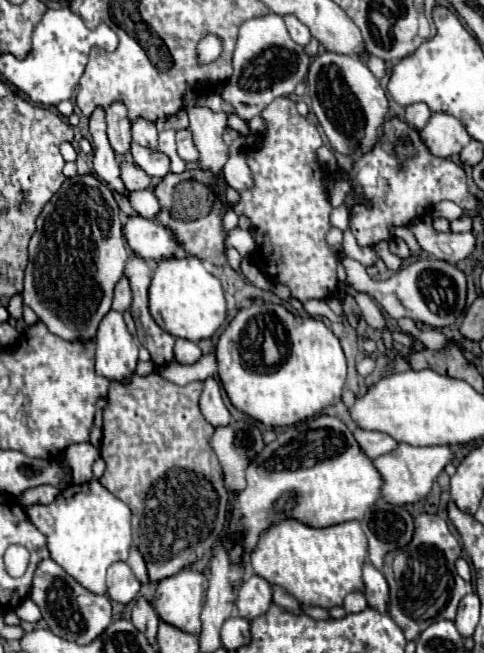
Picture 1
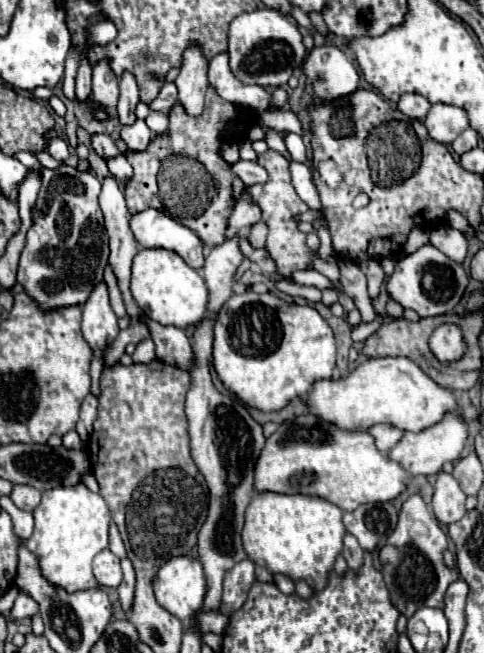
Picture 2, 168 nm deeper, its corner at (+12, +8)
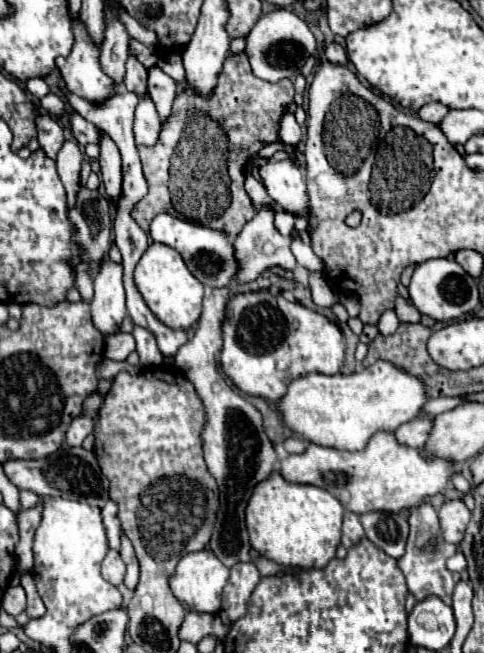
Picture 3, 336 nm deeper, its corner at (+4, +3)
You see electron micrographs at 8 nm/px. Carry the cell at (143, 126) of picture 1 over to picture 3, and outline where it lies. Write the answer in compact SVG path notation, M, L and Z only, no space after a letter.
M128 55L126 61L126 75L124 75L124 85L128 91L134 91L136 95L146 93L146 79L148 79L148 69L138 61L136 55Z

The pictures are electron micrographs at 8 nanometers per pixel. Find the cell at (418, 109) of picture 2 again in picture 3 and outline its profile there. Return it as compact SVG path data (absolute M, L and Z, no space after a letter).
M428 103L428 105L424 105L424 107L418 111L418 117L424 119L424 121L430 121L430 123L436 123L436 125L438 125L438 123L446 117L448 111L450 111L450 109L448 109L446 105Z

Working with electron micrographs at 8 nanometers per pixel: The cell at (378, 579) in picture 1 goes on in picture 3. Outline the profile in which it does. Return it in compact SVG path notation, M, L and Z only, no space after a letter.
M346 511L344 513L344 525L342 525L342 545L348 549L356 545L364 537L364 529L360 525L360 519L356 513Z

